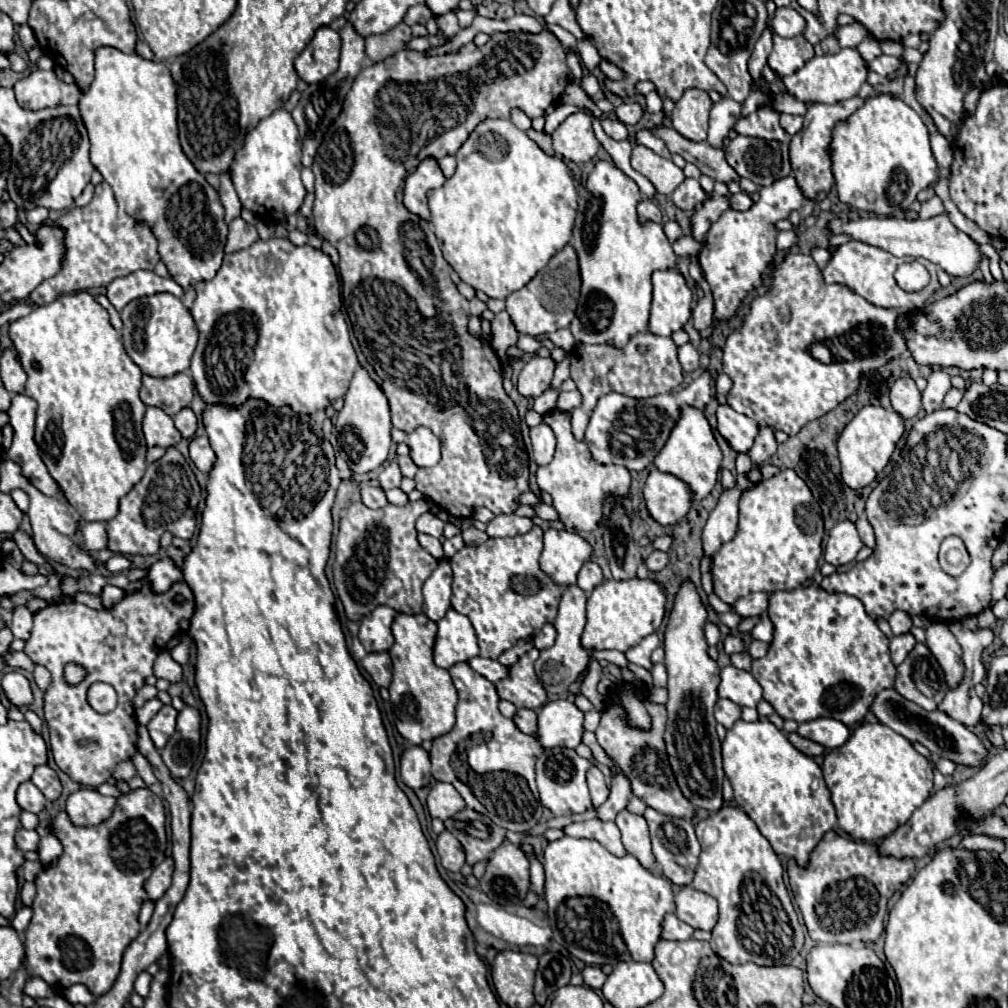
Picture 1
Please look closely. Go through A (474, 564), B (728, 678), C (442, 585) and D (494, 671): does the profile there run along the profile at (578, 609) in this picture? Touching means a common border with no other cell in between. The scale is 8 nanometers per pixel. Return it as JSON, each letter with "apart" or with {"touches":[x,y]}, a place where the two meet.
{"A":{"touches":[558,605]},"B":"apart","C":"apart","D":"apart"}

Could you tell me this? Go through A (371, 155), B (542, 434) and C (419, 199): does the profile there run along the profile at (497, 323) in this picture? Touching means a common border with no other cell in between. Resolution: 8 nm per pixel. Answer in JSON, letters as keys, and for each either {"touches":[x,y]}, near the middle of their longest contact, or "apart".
{"A":{"touches":[494,351]},"B":"apart","C":"apart"}

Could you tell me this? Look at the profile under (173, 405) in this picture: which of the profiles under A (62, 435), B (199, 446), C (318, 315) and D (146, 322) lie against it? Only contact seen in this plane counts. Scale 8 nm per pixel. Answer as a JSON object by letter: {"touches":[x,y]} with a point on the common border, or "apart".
{"A":{"touches":[140,390]},"B":"apart","C":{"touches":[191,376]},"D":{"touches":[166,376]}}

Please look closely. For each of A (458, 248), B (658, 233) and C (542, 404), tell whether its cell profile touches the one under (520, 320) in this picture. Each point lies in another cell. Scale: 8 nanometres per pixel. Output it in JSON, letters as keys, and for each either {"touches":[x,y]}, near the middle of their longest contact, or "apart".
{"A":{"touches":[539,271]},"B":{"touches":[580,283]},"C":"apart"}

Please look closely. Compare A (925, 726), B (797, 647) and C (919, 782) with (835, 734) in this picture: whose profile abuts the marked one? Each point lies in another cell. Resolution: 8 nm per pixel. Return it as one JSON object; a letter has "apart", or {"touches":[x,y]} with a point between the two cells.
{"A":"apart","B":{"touches":[831,718]},"C":{"touches":[842,744]}}

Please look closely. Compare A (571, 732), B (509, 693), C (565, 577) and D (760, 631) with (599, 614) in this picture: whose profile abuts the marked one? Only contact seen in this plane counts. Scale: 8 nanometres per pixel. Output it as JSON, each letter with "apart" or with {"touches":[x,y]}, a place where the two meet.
{"A":"apart","B":"apart","C":"apart","D":"apart"}

